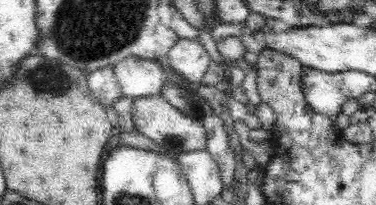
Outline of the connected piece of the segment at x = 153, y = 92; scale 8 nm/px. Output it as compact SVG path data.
M127 57L125 61L117 63L113 69L125 97L131 97L131 99L157 97L163 89L165 73L157 61Z

